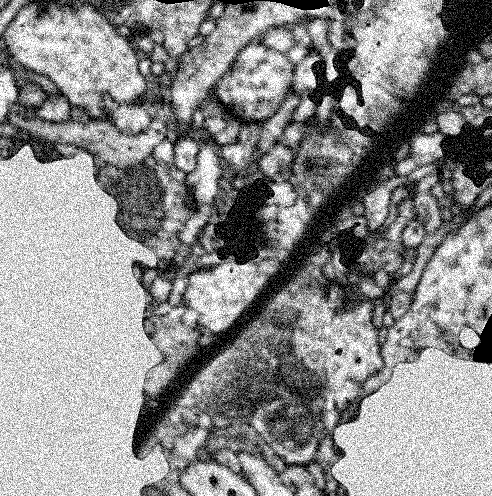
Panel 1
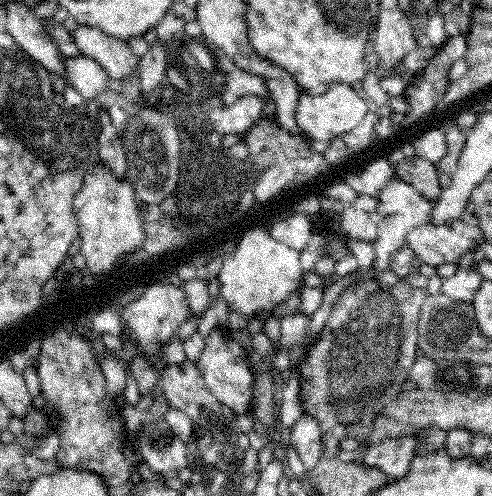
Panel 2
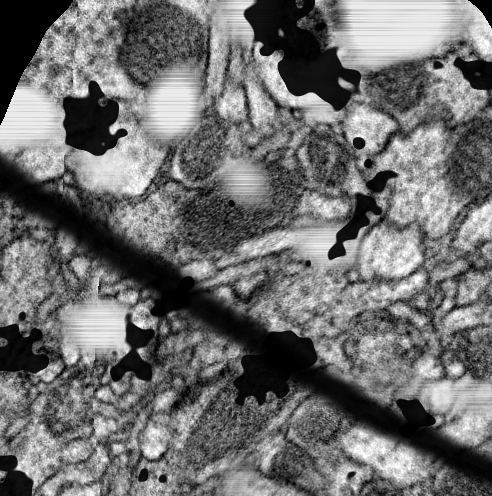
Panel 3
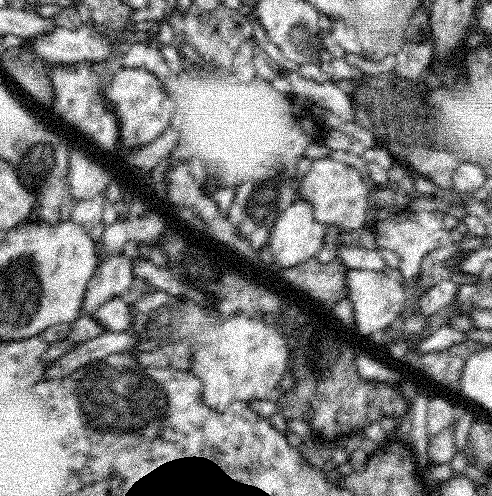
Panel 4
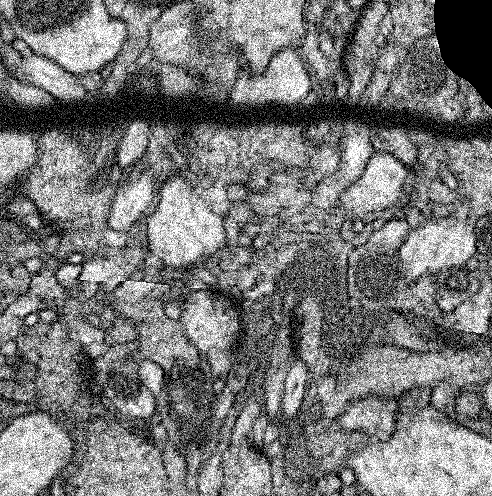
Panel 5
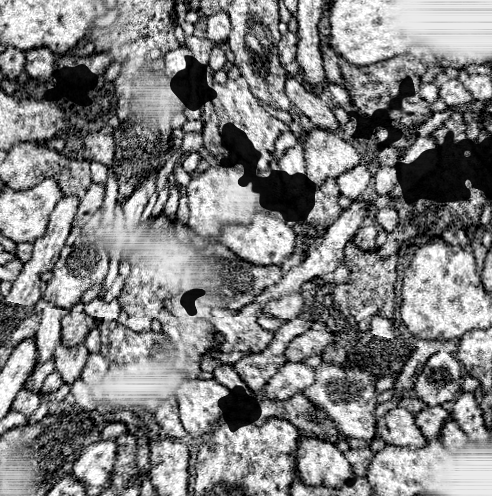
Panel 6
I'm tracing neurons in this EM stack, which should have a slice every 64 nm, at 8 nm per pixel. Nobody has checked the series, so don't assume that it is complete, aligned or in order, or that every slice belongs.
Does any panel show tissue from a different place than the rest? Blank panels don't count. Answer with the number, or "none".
none

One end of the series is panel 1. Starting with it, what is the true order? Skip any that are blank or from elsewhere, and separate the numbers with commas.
1, 5, 2, 3, 4, 6

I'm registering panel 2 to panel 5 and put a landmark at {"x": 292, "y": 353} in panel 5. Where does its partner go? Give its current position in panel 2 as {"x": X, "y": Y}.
{"x": 303, "y": 411}

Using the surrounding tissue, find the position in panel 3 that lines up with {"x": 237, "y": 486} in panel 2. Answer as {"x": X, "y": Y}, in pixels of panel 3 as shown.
{"x": 79, "y": 432}

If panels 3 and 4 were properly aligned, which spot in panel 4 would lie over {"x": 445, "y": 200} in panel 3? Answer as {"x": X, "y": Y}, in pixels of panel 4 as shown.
{"x": 59, "y": 98}

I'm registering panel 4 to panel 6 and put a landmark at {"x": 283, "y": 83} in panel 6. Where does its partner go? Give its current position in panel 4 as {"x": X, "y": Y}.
{"x": 451, "y": 281}

